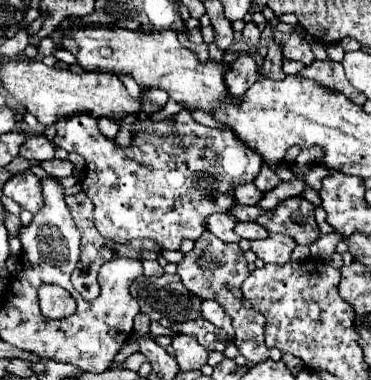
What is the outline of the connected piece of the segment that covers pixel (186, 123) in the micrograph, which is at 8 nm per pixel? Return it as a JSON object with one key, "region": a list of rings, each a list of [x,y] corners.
{"region":[[[180,110],[178,114],[168,118],[168,134],[148,134],[148,132],[134,132],[132,142],[128,148],[116,144],[116,140],[106,138],[98,130],[98,122],[90,114],[80,114],[74,118],[64,118],[56,122],[56,136],[54,144],[76,152],[86,160],[86,172],[82,178],[82,190],[94,202],[94,224],[98,232],[118,244],[124,244],[132,238],[150,238],[162,250],[178,250],[184,238],[198,238],[206,232],[206,218],[208,218],[208,194],[214,194],[216,212],[228,212],[234,206],[234,190],[242,184],[254,182],[262,168],[262,156],[254,154],[248,146],[242,146],[230,130],[222,128],[208,128],[198,124],[192,118],[190,110]]]}

